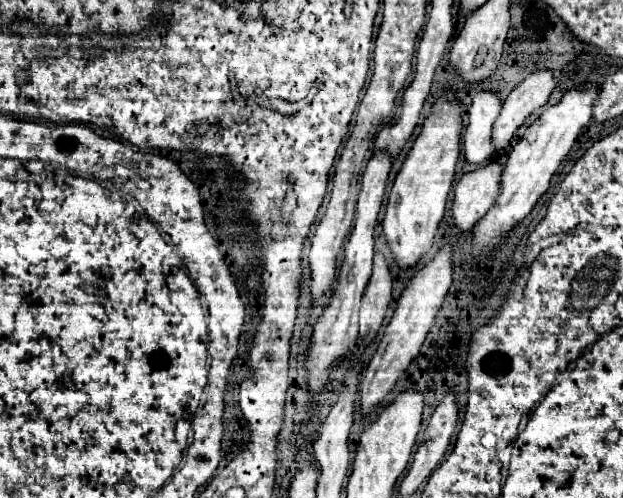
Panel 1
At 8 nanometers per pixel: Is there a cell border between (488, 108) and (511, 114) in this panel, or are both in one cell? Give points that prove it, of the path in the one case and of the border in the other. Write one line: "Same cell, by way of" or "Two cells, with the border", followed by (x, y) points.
Two cells, with the border (498, 155), (496, 153), (496, 149), (494, 149), (492, 131), (495, 122), (497, 121), (497, 118), (499, 118), (499, 114), (501, 113), (504, 101)

